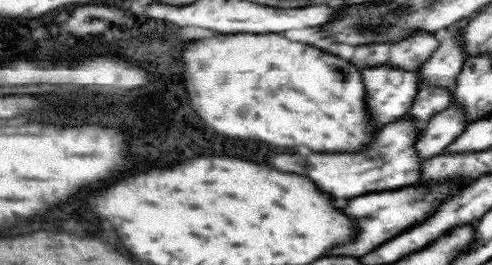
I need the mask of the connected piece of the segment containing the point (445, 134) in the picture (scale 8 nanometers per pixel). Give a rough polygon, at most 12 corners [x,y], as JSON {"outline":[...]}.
{"outline":[[450,105],[434,114],[413,145],[425,160],[442,154],[467,125]]}

